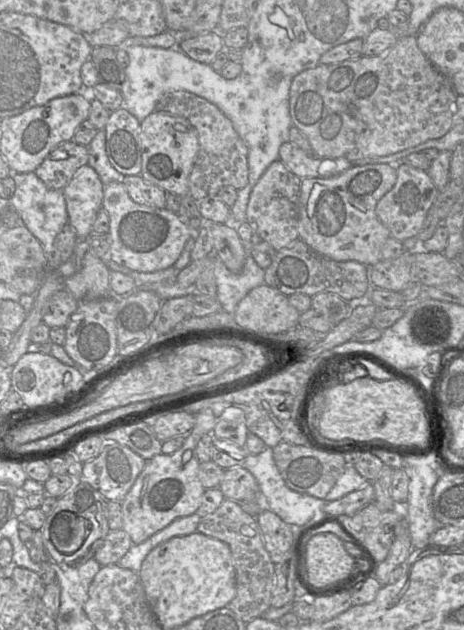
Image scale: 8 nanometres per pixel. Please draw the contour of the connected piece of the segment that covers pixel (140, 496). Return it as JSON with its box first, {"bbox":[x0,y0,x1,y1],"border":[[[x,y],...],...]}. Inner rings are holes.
{"bbox":[121,411,217,545],"border":[[[211,411],[196,414],[194,427],[185,435],[185,442],[179,450],[172,455],[162,453],[146,460],[143,471],[121,502],[122,529],[130,536],[134,545],[146,541],[174,520],[196,513],[205,492],[198,477],[200,462],[196,446],[204,435],[212,434],[216,423],[217,418]]]}

